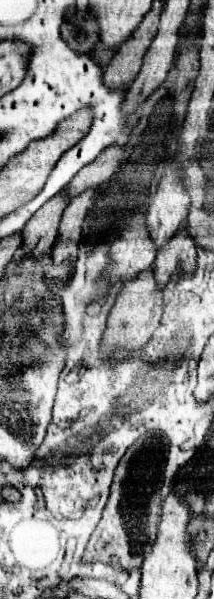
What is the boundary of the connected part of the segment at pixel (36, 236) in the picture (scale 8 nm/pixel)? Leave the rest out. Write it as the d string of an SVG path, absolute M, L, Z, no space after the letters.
M60 192L50 202L46 202L22 228L22 256L40 256L46 250L52 248L56 236L58 236L58 222L66 208L68 200L66 194Z

